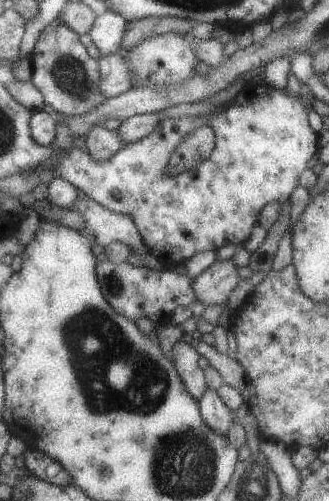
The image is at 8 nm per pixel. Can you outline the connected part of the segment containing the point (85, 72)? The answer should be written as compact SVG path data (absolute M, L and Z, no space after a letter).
M58 16L39 34L31 54L32 74L30 82L43 94L44 103L65 117L85 116L101 102L107 102L99 92L100 69L97 60L91 58L80 42L80 35L65 28Z

